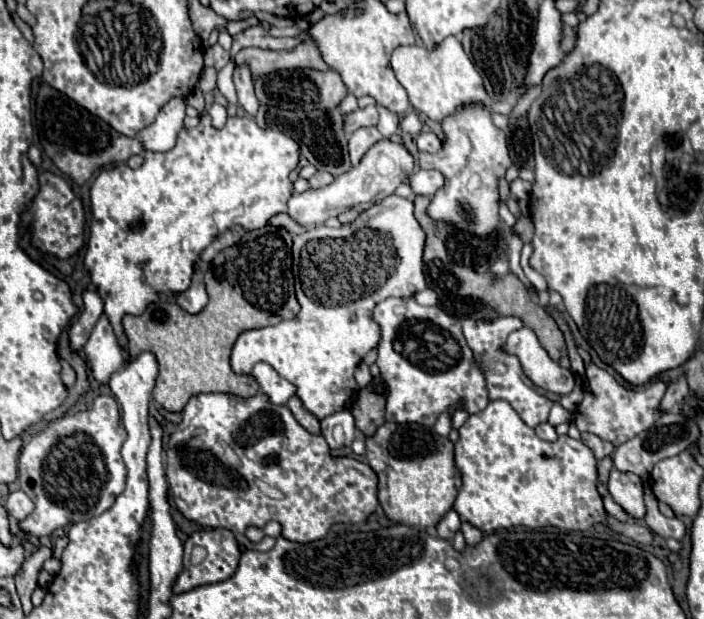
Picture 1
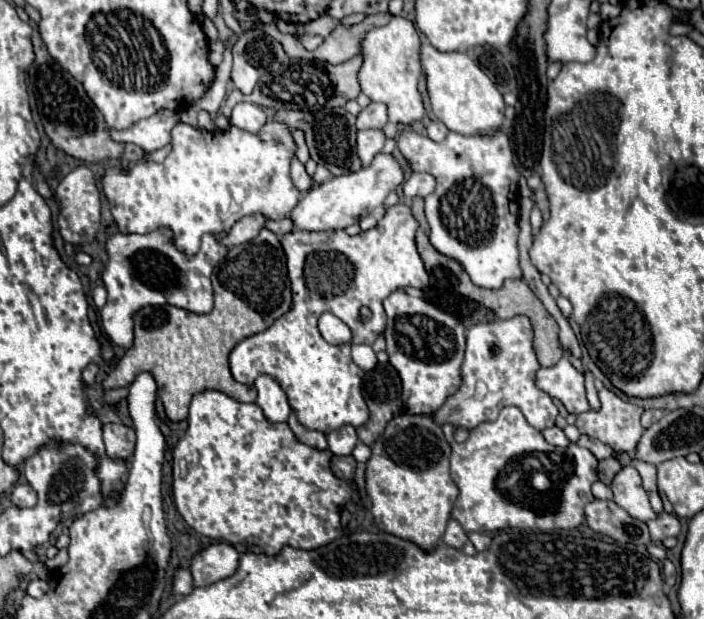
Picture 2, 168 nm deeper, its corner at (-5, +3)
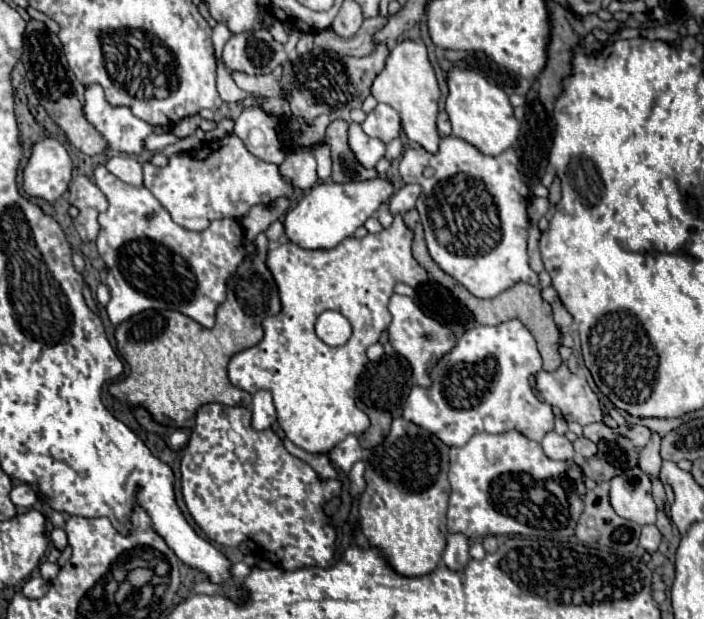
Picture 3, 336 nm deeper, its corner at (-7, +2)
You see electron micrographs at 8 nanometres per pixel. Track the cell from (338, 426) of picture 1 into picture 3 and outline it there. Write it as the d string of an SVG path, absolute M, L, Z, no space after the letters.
M348 435L342 443L338 443L338 447L334 447L330 453L330 459L342 469L342 471L350 471L352 465L356 461L362 459L362 447L358 443L358 437L356 435Z

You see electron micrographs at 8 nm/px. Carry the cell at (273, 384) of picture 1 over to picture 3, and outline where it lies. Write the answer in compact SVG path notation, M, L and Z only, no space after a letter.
M258 391L252 399L252 427L262 431L276 423L276 411L270 391Z

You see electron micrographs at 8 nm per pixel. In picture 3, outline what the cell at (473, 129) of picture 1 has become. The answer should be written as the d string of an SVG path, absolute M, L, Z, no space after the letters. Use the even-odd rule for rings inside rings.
M454 135L442 137L434 155L430 155L424 147L408 147L400 159L400 175L404 183L420 183L424 189L422 197L416 203L416 209L424 225L426 245L432 259L476 297L496 297L520 281L538 285L538 275L528 267L526 253L528 187L522 181L516 165L518 157L512 147L502 155L482 155L474 145ZM426 167L434 169L432 177L424 177Z

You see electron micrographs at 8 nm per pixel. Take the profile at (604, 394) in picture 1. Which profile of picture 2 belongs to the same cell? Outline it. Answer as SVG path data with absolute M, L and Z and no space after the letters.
M602 388L602 390L598 392L598 396L600 396L600 402L602 402L602 410L600 410L600 412L590 410L588 414L580 414L580 416L578 416L578 422L576 422L576 428L578 428L582 434L586 434L586 436L590 436L590 438L596 438L596 440L612 446L612 450L616 450L616 452L624 450L624 452L632 454L632 452L636 450L642 434L644 434L644 428L642 428L642 424L640 424L640 416L642 416L644 410L642 410L640 406L634 406L634 404L630 404L630 402L624 402L622 398L618 398L618 396L616 396L614 392L610 392L608 388Z

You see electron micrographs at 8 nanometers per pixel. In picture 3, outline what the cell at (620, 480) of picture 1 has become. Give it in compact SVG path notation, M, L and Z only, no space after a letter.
M638 467L624 471L610 481L610 503L614 511L638 525L656 523L656 503L652 499L652 481Z

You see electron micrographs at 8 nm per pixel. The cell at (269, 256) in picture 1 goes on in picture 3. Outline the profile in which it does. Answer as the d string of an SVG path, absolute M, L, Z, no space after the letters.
M260 233L256 237L254 245L256 245L254 257L246 255L244 261L238 265L238 269L226 281L228 283L228 297L218 307L216 325L212 329L204 329L200 323L196 323L194 319L186 317L180 311L154 311L154 309L142 311L142 313L130 317L128 321L124 321L122 325L116 327L118 353L130 365L130 375L108 387L108 391L116 399L120 399L124 403L130 403L130 405L144 405L152 413L152 417L162 425L186 427L186 429L194 427L196 411L204 403L250 407L252 395L230 383L226 367L228 367L228 361L234 353L256 345L264 337L262 319L266 319L270 315L278 315L278 311L282 309L280 299L278 299L278 287L274 283L274 275L270 275L270 269L266 267L266 251L268 251L266 235Z

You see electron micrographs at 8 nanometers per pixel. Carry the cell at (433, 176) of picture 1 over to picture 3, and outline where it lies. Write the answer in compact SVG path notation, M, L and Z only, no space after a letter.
M410 183L410 185L404 185L400 191L396 191L392 195L392 199L388 201L390 205L390 211L396 215L396 213L406 213L408 209L414 207L418 195L422 193L422 187L418 187L418 183Z

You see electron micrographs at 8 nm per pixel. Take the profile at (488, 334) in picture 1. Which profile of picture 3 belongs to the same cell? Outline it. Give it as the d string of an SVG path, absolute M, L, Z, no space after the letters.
M520 319L496 327L476 325L468 329L456 347L436 363L432 387L414 387L404 405L404 419L434 433L446 445L462 447L478 431L502 433L516 429L528 439L542 441L554 429L552 407L538 399L532 377L542 369L542 359L532 333Z

